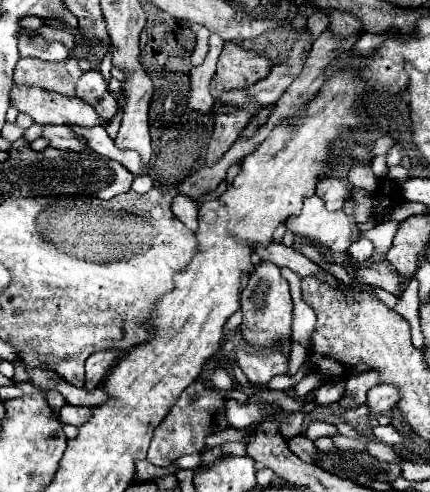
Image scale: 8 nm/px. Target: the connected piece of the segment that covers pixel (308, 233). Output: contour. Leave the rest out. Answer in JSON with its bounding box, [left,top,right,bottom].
[286,194,358,252]

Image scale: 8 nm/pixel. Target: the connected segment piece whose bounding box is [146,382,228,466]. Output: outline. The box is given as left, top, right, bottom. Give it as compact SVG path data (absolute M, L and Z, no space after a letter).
M200 382L190 384L184 390L184 394L178 398L178 402L172 406L172 410L164 418L162 426L158 426L158 430L154 430L154 438L150 442L146 460L152 462L154 466L170 466L172 460L206 448L204 436L228 426L224 414L226 414L226 404L218 390L210 390L206 384L200 384Z

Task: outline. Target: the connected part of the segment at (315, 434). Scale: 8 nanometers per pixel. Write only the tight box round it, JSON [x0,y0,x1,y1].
[306,424,338,440]

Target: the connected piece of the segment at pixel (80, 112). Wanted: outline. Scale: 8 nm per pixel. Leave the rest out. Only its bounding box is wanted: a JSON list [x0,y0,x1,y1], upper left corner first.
[10,86,108,128]

